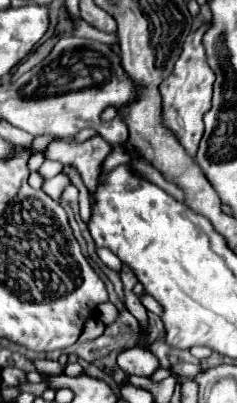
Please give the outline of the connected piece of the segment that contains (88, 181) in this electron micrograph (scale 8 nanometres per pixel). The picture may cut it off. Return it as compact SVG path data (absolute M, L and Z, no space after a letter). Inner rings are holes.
M94 134L84 144L70 144L66 140L52 142L46 150L46 158L64 160L66 164L72 164L80 172L82 182L86 184L86 188L90 192L90 204L92 204L94 192L98 186L100 166L104 162L104 158L108 156L108 152L110 152L110 144L100 134Z

